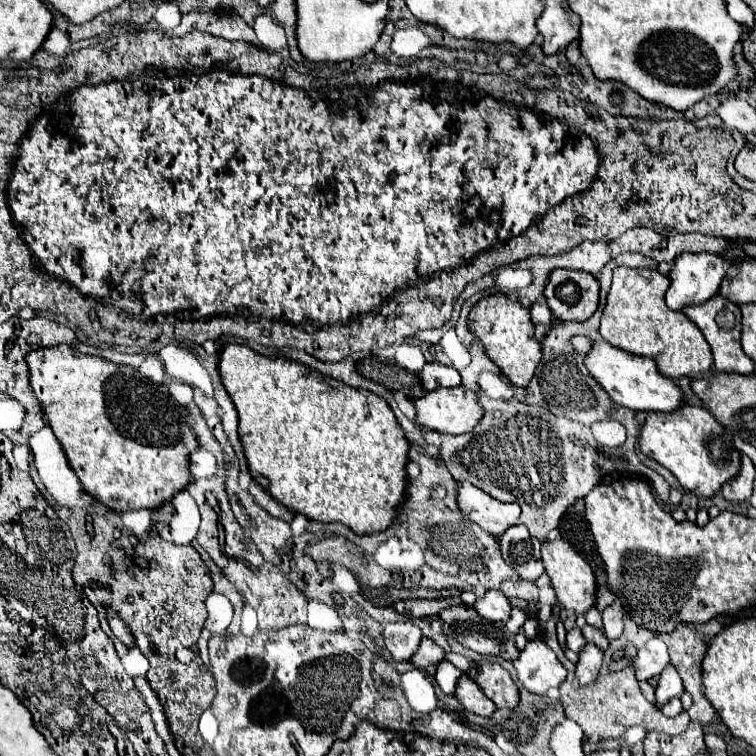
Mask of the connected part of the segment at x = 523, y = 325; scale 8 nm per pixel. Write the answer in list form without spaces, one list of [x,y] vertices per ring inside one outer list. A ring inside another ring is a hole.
[[[493,294],[479,300],[469,312],[469,330],[483,342],[485,354],[491,362],[503,372],[503,376],[515,384],[525,388],[533,378],[533,372],[541,360],[541,346],[533,336],[533,324],[529,318],[529,310],[519,302],[505,298],[503,294]]]

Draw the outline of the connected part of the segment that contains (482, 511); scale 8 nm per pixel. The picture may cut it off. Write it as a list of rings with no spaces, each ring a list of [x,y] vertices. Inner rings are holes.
[[[469,482],[459,486],[457,506],[467,520],[479,524],[495,538],[501,536],[509,526],[517,524],[521,514],[521,508],[517,504],[503,504]]]

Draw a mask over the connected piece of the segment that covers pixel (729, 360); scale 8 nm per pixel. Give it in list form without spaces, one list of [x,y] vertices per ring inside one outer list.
[[[713,296],[705,304],[695,304],[695,306],[685,306],[681,310],[705,336],[705,340],[711,346],[713,360],[715,360],[715,370],[719,372],[739,372],[739,374],[751,374],[753,372],[753,360],[745,356],[741,350],[741,310],[737,304],[729,302],[723,296]]]

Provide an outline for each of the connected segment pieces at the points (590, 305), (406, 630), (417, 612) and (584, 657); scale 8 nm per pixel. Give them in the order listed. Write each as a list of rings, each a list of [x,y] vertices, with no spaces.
[[[553,270],[545,286],[545,300],[559,320],[585,322],[599,304],[599,282],[591,274]]]
[[[411,622],[383,624],[385,648],[391,652],[395,662],[407,662],[415,654],[421,638],[421,630]]]
[[[449,596],[449,598],[437,598],[437,600],[401,600],[395,602],[395,608],[403,616],[413,616],[413,618],[425,618],[425,616],[435,616],[441,610],[459,604],[459,596]]]
[[[591,642],[583,646],[583,650],[579,652],[577,668],[575,668],[575,678],[579,680],[581,686],[589,686],[589,684],[597,682],[599,670],[601,670],[601,660],[603,660],[603,652],[597,646],[593,646]]]

